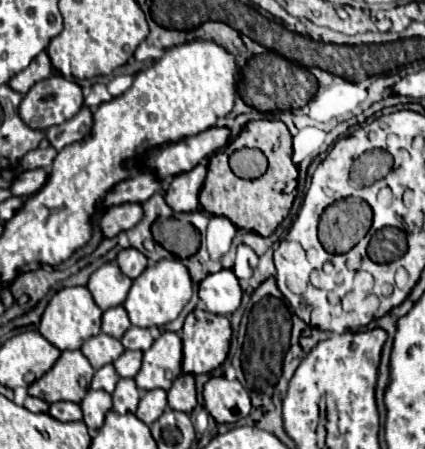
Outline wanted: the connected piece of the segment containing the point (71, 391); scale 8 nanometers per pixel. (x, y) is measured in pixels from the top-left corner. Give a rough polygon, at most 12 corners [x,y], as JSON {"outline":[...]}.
{"outline":[[64,351],[28,387],[48,403],[80,403],[94,369],[80,351]]}

